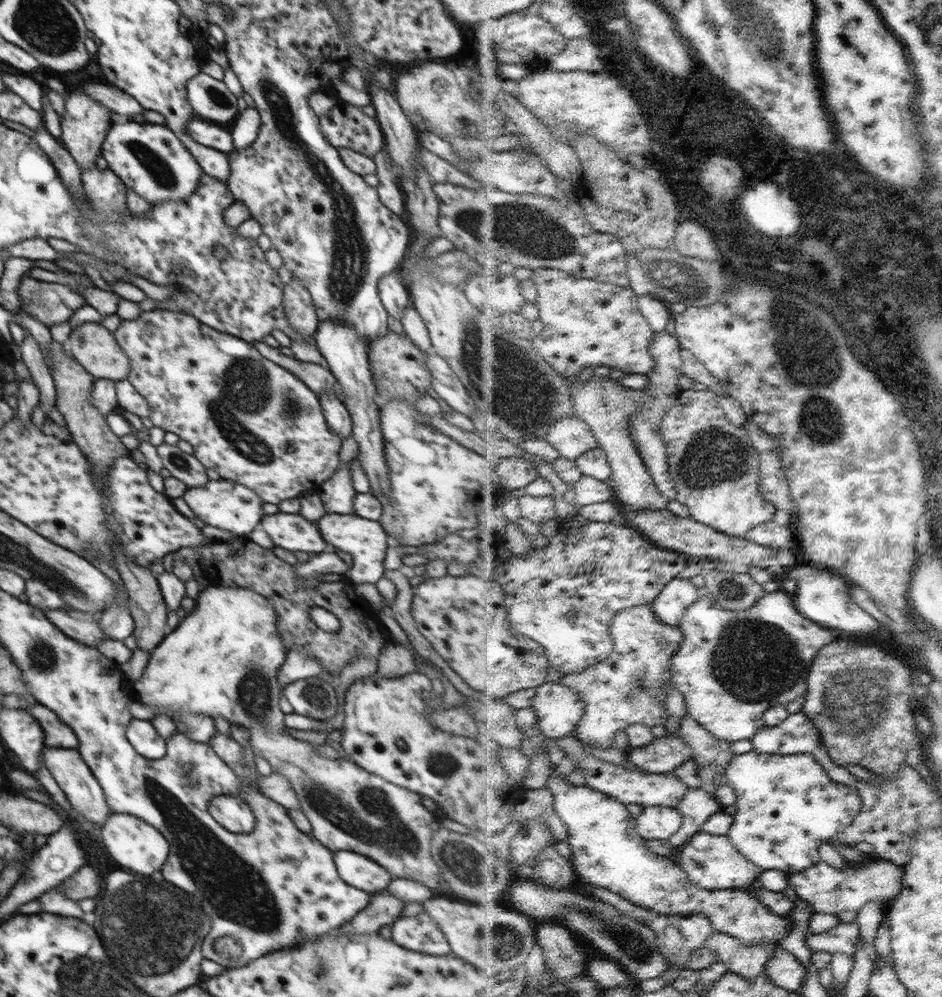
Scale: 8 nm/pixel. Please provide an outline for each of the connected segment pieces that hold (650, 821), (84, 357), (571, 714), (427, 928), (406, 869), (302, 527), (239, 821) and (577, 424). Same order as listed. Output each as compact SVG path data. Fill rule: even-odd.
M649 806L644 814L637 818L638 831L647 839L671 840L685 824L685 818L679 807Z
M98 323L72 328L67 348L94 378L120 381L130 373L130 360L110 330Z
M562 680L548 681L539 687L534 708L538 712L539 727L556 741L577 730L589 703Z
M424 911L422 916L398 917L390 927L392 940L405 949L434 956L442 956L451 951L442 929Z
M210 584L207 585L206 590L199 593L198 598L195 600L195 604L196 607L194 607L193 612L191 612L191 614L186 614L182 623L180 623L174 631L169 632L167 636L162 639L162 642L160 642L160 644L151 651L150 658L142 677L134 682L135 700L140 704L143 704L143 706L152 707L152 713L147 715L147 717L152 719L156 716L166 715L166 717L170 717L170 719L174 720L174 713L196 713L212 717L212 720L221 716L229 722L230 726L233 724L247 728L250 731L249 742L254 754L265 758L270 763L272 771L278 771L284 774L284 776L288 778L288 781L290 781L294 793L296 793L298 800L302 803L300 808L307 816L312 826L311 836L314 836L314 838L322 842L322 844L324 844L324 846L333 853L339 850L354 851L355 853L374 859L374 861L379 865L382 865L382 867L390 871L390 875L392 875L392 878L395 880L416 880L428 887L428 889L433 892L434 897L444 897L444 894L447 894L450 888L448 888L448 884L444 882L444 878L442 878L442 874L440 874L440 863L442 863L442 861L439 860L438 855L432 849L431 841L433 833L442 823L434 817L433 813L428 811L428 809L422 805L422 796L418 793L402 788L401 786L396 786L393 782L388 782L377 774L372 774L367 770L364 770L361 766L358 766L348 758L336 760L322 758L322 756L318 756L318 754L314 752L313 744L296 739L287 732L286 726L284 726L285 713L280 710L279 706L279 699L282 696L283 687L281 686L281 682L278 681L277 674L280 670L280 666L282 666L284 660L286 660L288 650L286 650L284 643L282 643L282 638L279 634L279 629L277 628L279 617L276 613L276 607L271 605L266 598L263 598L254 590L242 587L214 586Z
M282 511L264 515L259 523L264 537L274 546L291 553L324 553L330 546L324 541L316 522L308 521L300 513L288 514Z
M230 793L211 798L208 812L230 833L250 833L255 827L255 816L240 795Z
M576 415L558 421L550 429L548 441L559 450L560 456L573 461L601 446L590 425Z

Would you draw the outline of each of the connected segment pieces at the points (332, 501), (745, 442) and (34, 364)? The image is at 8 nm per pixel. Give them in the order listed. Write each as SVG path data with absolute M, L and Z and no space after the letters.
M352 460L343 463L317 490L327 513L356 514L354 497L357 492L350 478L350 463Z
M714 388L683 391L678 404L674 405L662 421L661 432L669 443L670 468L677 482L678 498L690 506L696 521L712 525L736 537L749 536L756 526L773 521L777 507L761 490L761 454L753 444L748 429L738 426L726 415Z
M26 329L25 338L19 345L21 359L25 362L29 372L34 378L35 385L39 388L39 405L45 413L45 419L50 419L49 413L56 404L56 387L49 372L42 350L34 337Z

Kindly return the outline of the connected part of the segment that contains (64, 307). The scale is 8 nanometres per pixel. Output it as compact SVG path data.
M23 275L18 285L20 309L32 313L48 328L68 321L87 302L85 298L62 283L42 282Z

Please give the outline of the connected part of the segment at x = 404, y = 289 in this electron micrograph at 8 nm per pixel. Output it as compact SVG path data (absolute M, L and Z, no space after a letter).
M394 269L378 279L378 292L381 303L388 314L402 320L402 311L411 304L408 285L401 269Z

